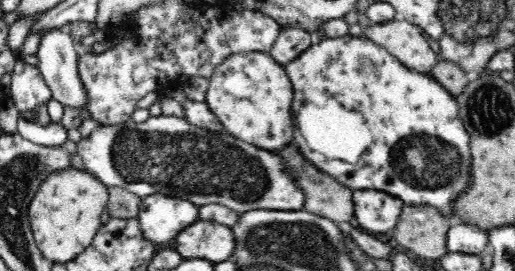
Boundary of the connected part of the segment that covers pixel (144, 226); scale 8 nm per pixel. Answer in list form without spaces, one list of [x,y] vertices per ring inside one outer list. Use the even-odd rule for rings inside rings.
[[[154,194],[142,199],[137,218],[143,236],[158,247],[165,247],[181,230],[196,223],[198,215],[199,207],[193,203]]]

